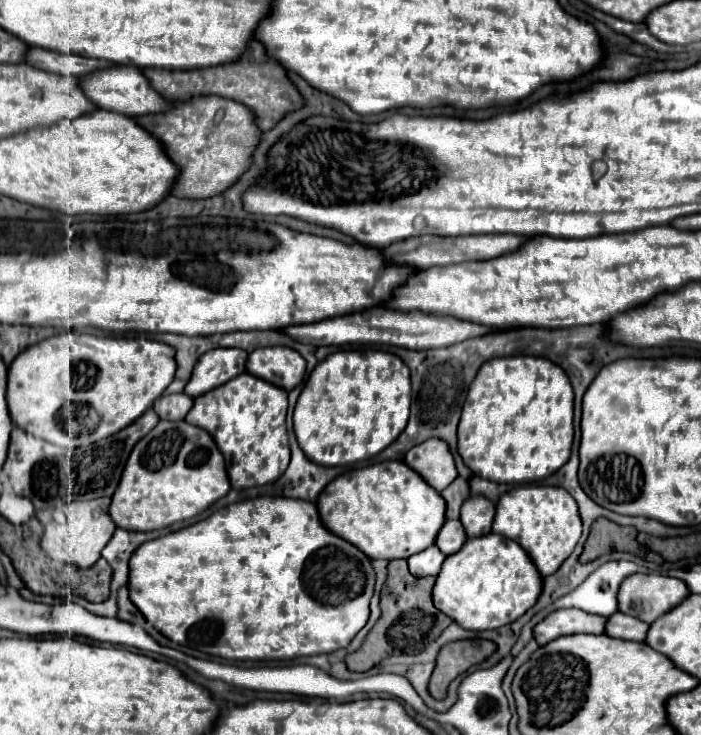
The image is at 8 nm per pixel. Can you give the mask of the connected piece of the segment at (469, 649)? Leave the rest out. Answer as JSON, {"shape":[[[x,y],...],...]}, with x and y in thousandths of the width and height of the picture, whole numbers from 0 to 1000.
{"shape":[[[660,869],[629,880],[623,891],[623,907],[612,927],[612,943],[621,951],[635,951],[641,929],[663,916],[672,905],[692,899],[706,883],[709,878],[695,869]]]}

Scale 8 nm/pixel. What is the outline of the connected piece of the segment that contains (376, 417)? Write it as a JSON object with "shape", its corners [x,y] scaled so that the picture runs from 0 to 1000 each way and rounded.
{"shape":[[[538,475],[484,478],[458,491],[435,518],[418,565],[421,592],[449,630],[498,633],[555,608],[578,584],[583,554],[583,499],[566,483]]]}

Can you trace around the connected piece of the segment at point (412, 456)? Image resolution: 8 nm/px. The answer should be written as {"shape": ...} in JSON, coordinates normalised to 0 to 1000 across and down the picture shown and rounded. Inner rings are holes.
{"shape":[[[609,597],[578,619],[578,630],[589,635],[615,663],[632,668],[649,649],[652,635],[641,605],[629,597]]]}

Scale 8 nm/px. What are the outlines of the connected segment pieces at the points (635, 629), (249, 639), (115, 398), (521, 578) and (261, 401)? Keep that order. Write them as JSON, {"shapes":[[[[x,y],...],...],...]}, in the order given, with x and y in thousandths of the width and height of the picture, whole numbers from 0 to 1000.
{"shapes":[[[[877,834],[874,839],[869,839],[866,856],[863,856],[866,864],[894,869],[894,872],[920,872],[923,859],[926,859],[926,848],[892,834]]],[[[369,676],[358,682],[332,684],[301,703],[270,714],[264,720],[255,720],[250,725],[238,725],[233,731],[224,731],[213,739],[204,739],[184,763],[184,807],[187,818],[195,823],[195,829],[207,837],[207,842],[230,859],[235,867],[255,878],[267,878],[275,883],[284,883],[298,891],[310,891],[330,899],[381,899],[381,897],[418,897],[418,894],[435,894],[435,891],[458,891],[458,888],[475,888],[481,883],[489,883],[501,875],[501,869],[521,853],[526,845],[526,818],[535,804],[535,777],[529,769],[529,761],[512,750],[504,739],[486,733],[484,728],[472,725],[461,717],[455,706],[455,695],[449,684],[435,684],[429,679],[395,679],[395,676]]],[[[96,450],[39,472],[13,497],[10,551],[21,581],[87,608],[150,597],[195,567],[238,529],[250,510],[247,472],[207,459],[147,459]]],[[[698,725],[666,733],[658,750],[635,761],[618,801],[618,820],[663,856],[709,856],[755,831],[766,820],[772,799],[775,785],[766,780],[755,752],[732,733]]],[[[355,507],[338,510],[338,516],[330,516],[327,521],[287,537],[278,543],[275,556],[267,562],[264,573],[275,576],[298,592],[304,592],[304,600],[321,619],[321,635],[330,652],[332,665],[352,665],[352,663],[367,663],[387,657],[395,652],[407,635],[412,633],[412,595],[407,584],[407,562],[409,562],[409,535],[398,527],[389,527],[387,521],[378,521],[369,513],[361,513]]]]}

